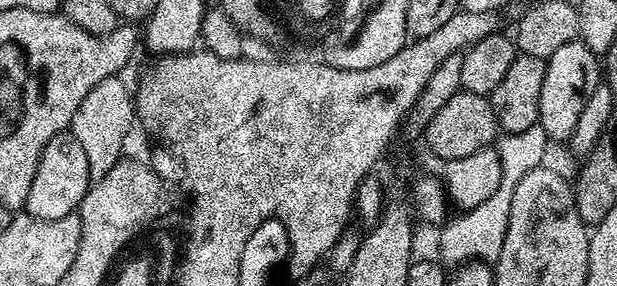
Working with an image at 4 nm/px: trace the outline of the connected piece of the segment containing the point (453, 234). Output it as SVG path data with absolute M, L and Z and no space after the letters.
M540 124L527 127L527 131L504 134L496 142L495 148L499 155L499 163L503 167L503 179L499 183L499 191L487 199L487 203L479 203L479 207L462 212L461 217L446 220L441 229L441 254L442 262L450 266L466 264L474 259L486 263L497 260L503 248L504 233L508 227L508 212L511 209L512 192L518 186L523 175L527 175L533 168L539 168L546 160L545 148L550 148L549 136L542 131Z

